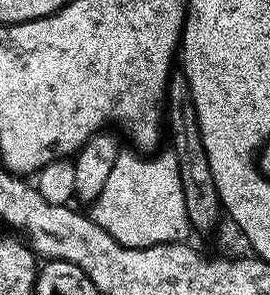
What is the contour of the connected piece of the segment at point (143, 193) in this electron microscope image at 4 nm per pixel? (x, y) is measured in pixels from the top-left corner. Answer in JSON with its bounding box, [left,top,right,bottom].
[89,150,191,248]

